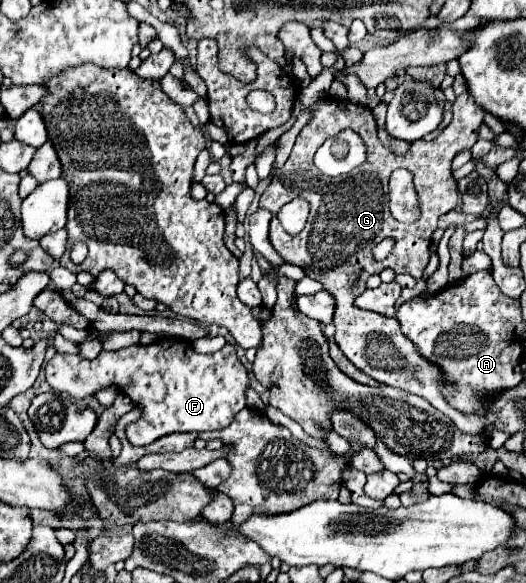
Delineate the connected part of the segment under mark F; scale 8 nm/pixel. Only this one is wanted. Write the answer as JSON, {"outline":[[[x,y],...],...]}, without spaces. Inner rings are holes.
{"outline":[[[157,339],[149,345],[131,345],[117,351],[101,351],[95,359],[57,353],[45,367],[51,389],[73,401],[93,397],[97,391],[115,387],[139,405],[141,417],[127,426],[133,445],[147,445],[169,433],[201,433],[227,427],[245,407],[249,371],[237,357],[235,345],[225,345],[215,353],[195,353],[189,339]]]}

